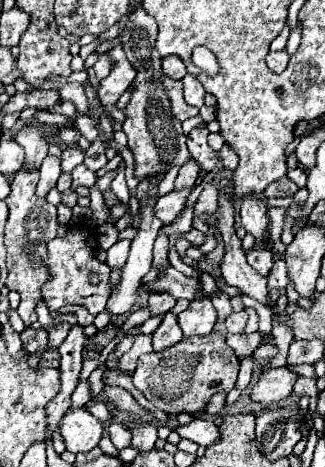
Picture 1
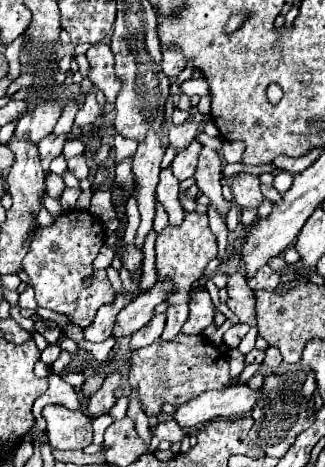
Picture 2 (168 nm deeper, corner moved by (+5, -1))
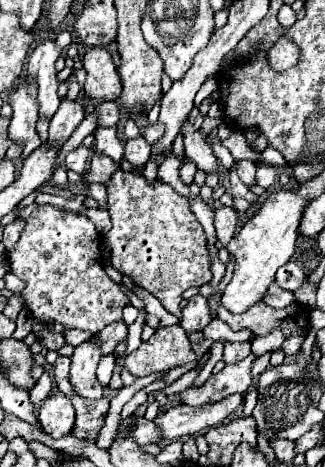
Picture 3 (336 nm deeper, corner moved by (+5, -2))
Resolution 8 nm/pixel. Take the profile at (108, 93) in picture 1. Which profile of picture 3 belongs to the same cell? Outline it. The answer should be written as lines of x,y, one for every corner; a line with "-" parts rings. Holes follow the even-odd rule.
104,47
89,48
83,57
86,71
84,93
98,101
116,101
120,95
120,77
112,53

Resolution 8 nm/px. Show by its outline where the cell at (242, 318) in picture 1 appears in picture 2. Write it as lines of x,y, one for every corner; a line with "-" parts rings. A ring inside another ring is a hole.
238,324
238,326
232,326
230,330
226,330
224,332
224,344
228,346
228,348
238,348
238,344
240,344
240,340
248,334
248,326
246,324

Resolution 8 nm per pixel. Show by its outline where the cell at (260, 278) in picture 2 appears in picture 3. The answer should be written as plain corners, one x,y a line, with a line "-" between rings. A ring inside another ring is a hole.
272,283
272,285
268,287
268,291
266,291
266,295
262,297
262,301
264,301
266,305
270,305
270,307
280,309
280,307
286,307
288,303
292,303
292,301
296,301
296,299
294,299
292,291
284,291
284,289
280,289
276,283

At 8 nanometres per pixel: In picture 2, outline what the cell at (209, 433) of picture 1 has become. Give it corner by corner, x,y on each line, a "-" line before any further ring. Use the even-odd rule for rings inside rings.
164,418
162,422
156,424
156,428
150,428
152,434
152,442
160,442
160,440
168,440
168,442
180,442
186,432
176,424
174,418

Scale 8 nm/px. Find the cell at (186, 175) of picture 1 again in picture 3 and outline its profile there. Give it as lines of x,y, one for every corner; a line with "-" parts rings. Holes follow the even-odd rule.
184,161
182,167
180,167
180,179
186,185
192,185
194,183
194,175
196,175
196,165
192,161

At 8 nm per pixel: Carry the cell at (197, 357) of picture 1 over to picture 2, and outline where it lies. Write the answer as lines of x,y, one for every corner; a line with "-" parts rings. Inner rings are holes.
178,334
174,340
156,340
146,348
138,348
130,356
130,386
138,390
146,414
162,414
160,406
164,402
182,406
184,402
200,396
206,390
224,390
234,384
228,368
226,356
208,342
204,336

